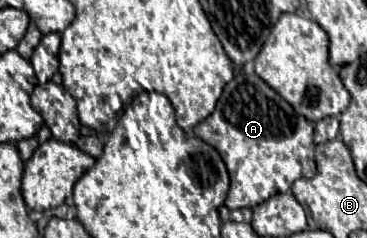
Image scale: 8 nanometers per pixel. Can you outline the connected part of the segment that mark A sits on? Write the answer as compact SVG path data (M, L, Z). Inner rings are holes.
M239 74L223 90L217 108L209 118L195 126L195 134L211 144L227 164L231 176L231 188L225 200L229 210L255 208L273 194L285 193L299 178L313 178L315 168L315 142L313 142L313 124L299 116L289 102L285 102L271 86L267 86L257 74Z

